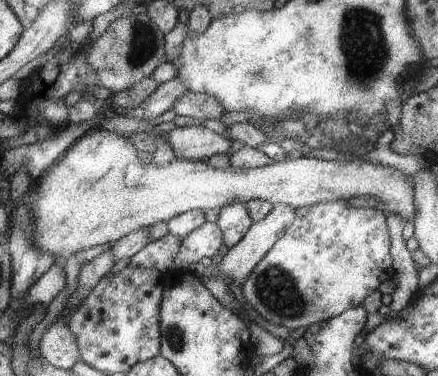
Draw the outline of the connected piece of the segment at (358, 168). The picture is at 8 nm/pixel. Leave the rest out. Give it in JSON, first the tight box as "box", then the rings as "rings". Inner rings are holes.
{"box":[30,128,416,258],"rings":[[[104,128],[80,138],[37,182],[42,188],[38,200],[32,205],[30,217],[34,224],[36,243],[40,249],[52,252],[58,258],[77,254],[93,246],[101,246],[105,242],[115,244],[135,231],[147,229],[157,223],[168,223],[176,216],[189,211],[222,209],[233,203],[245,205],[253,199],[266,200],[274,205],[283,203],[298,209],[327,201],[370,196],[385,205],[384,211],[403,215],[403,222],[407,220],[414,222],[416,217],[414,195],[416,189],[413,186],[413,178],[393,167],[375,165],[371,162],[355,162],[355,160],[353,162],[345,162],[342,159],[325,161],[304,157],[275,161],[262,167],[246,169],[234,169],[231,166],[213,167],[208,160],[176,158],[167,166],[161,167],[155,163],[141,164],[139,151],[135,145],[132,145],[127,134],[117,134]]]}

